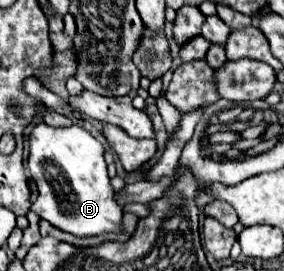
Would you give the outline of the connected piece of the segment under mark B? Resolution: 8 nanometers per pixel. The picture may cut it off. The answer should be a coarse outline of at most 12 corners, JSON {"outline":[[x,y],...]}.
{"outline":[[32,127],[32,203],[78,237],[122,229],[104,147],[84,127]]}

